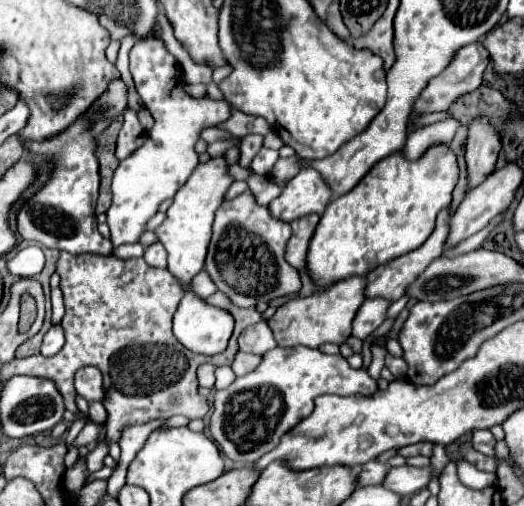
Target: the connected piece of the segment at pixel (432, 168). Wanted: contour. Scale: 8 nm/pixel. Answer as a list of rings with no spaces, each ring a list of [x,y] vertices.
[[[450,143],[430,145],[430,149],[426,149],[426,153],[416,161],[408,161],[402,151],[384,157],[366,173],[366,177],[350,193],[332,199],[326,211],[322,213],[322,219],[308,249],[308,273],[320,287],[326,287],[338,279],[366,275],[378,265],[384,265],[394,257],[420,247],[432,235],[438,213],[450,205],[458,177],[458,157],[452,151]]]

